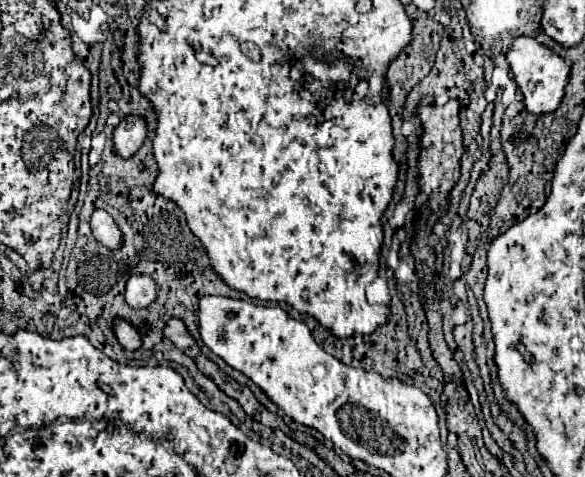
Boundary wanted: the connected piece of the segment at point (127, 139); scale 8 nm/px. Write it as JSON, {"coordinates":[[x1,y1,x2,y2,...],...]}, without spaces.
{"coordinates":[[125,116,113,134,115,152,123,158,133,156,143,146,145,136,147,136,145,118,143,116]]}

